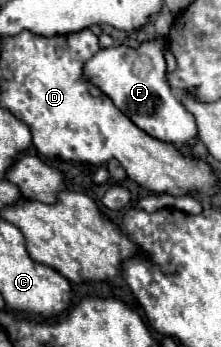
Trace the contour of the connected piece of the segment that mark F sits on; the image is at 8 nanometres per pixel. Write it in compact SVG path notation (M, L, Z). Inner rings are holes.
M162 39L144 41L138 49L130 49L126 45L100 49L92 59L86 61L82 75L104 95L108 95L112 103L148 135L174 145L192 145L196 141L196 121L180 103L180 99L172 93L166 81Z

